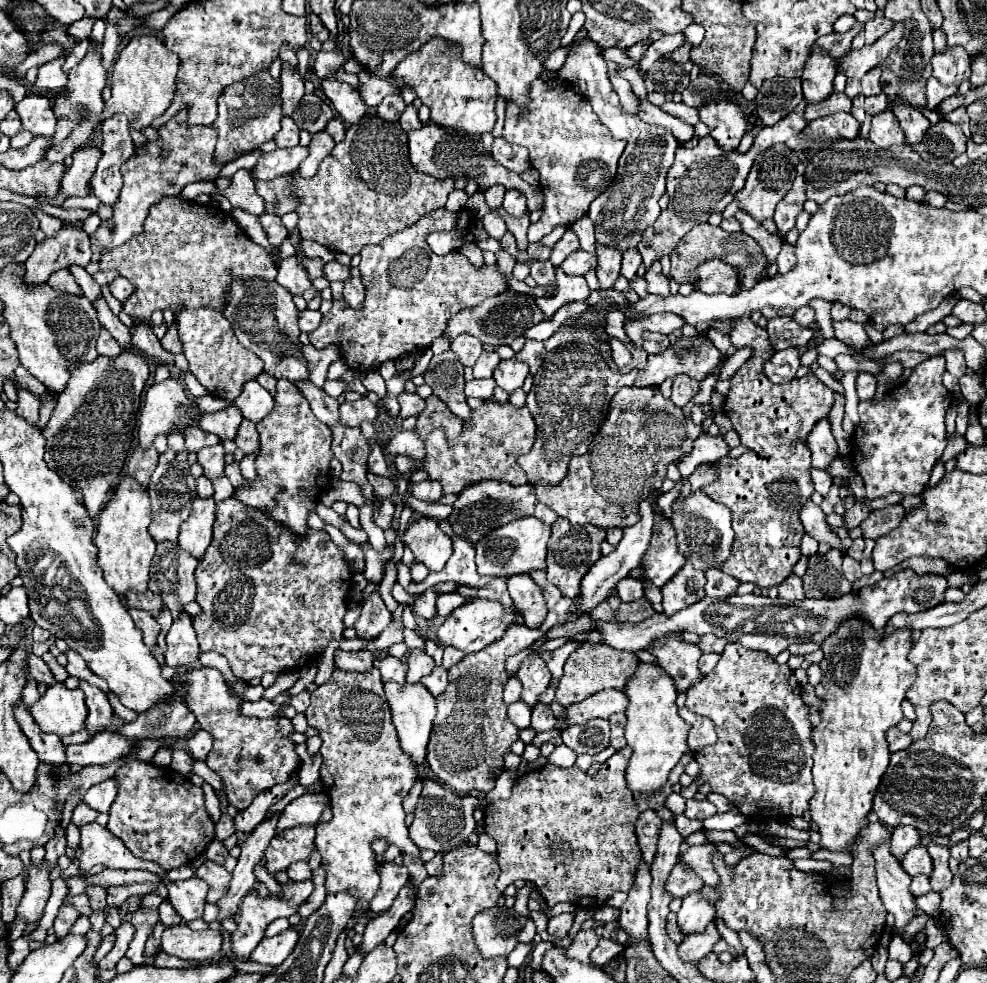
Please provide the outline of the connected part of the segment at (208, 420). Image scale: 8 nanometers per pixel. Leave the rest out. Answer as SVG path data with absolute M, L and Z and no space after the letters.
M232 404L226 410L218 410L218 412L212 412L212 414L202 414L198 426L202 430L206 430L206 432L216 434L220 440L224 440L224 438L232 440L236 436L236 432L238 432L240 422L242 422L242 414Z

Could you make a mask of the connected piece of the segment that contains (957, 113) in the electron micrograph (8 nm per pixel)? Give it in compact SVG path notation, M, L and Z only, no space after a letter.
M960 106L960 108L956 108L956 110L948 112L948 114L944 114L944 120L954 122L954 124L960 124L962 130L964 130L964 134L970 136L970 124L968 124L968 114L966 114L966 108L964 106Z

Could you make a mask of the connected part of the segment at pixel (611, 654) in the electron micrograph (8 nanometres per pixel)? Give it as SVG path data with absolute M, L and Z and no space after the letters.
M582 642L578 646L578 650L572 652L572 656L568 656L568 660L564 664L564 674L562 674L558 690L556 690L556 700L562 706L570 706L600 690L608 690L608 688L620 690L626 684L626 680L630 678L630 674L636 670L636 666L638 666L638 658L632 652Z

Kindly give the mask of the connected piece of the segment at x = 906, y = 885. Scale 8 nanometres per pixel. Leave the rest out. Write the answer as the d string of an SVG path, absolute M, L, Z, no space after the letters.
M888 842L872 848L872 856L876 860L876 878L880 898L888 912L896 918L896 928L902 930L910 918L914 918L916 902L910 892L910 876L902 870L900 860L890 854Z

